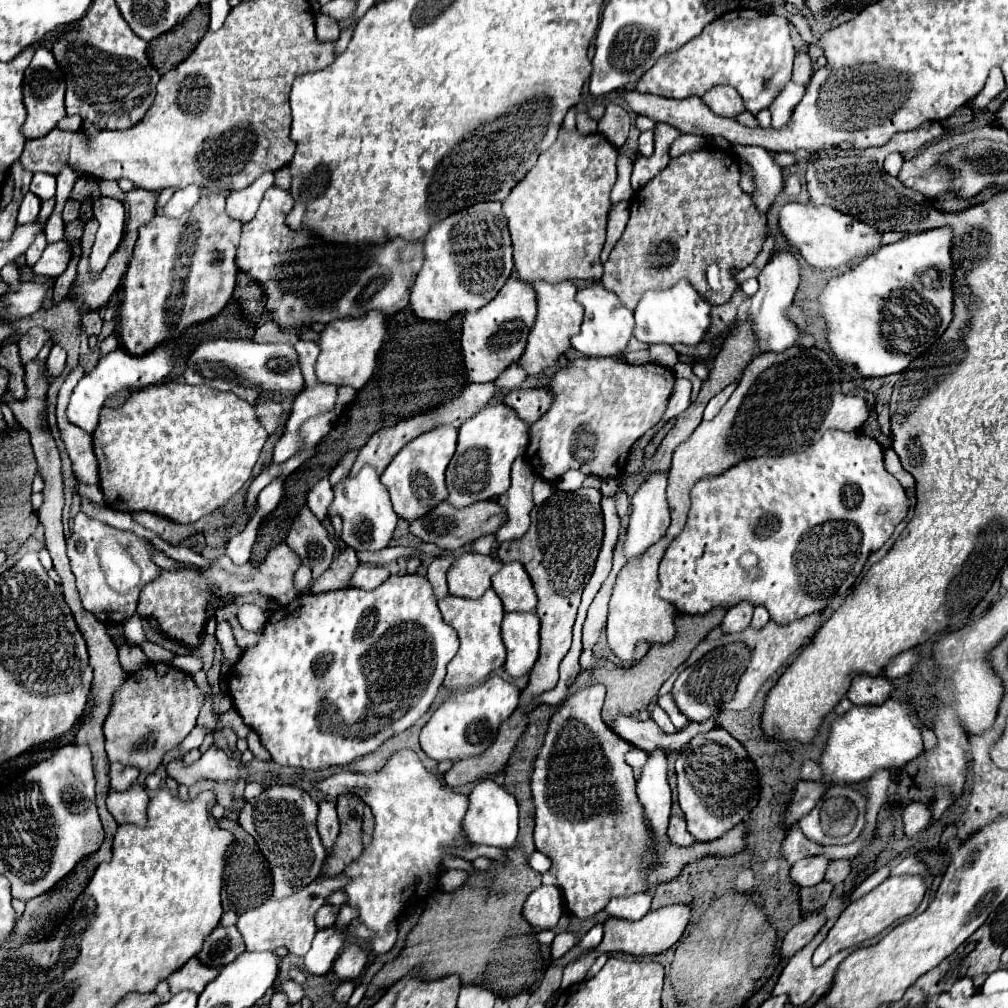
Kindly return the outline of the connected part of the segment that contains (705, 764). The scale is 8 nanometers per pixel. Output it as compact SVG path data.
M722 727L696 735L676 759L678 801L688 821L688 831L696 841L716 841L744 821L756 807L760 779L744 747Z

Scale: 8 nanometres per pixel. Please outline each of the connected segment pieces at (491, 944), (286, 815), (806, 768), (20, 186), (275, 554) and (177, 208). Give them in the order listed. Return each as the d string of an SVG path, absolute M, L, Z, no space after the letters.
M564 701L556 707L552 705L538 705L530 713L530 725L524 731L518 747L514 749L508 767L504 771L506 781L504 787L508 789L510 795L516 797L518 807L520 807L520 835L516 841L514 849L504 851L506 863L504 861L492 861L492 897L486 895L486 889L490 887L488 873L476 873L472 875L472 883L476 881L476 889L472 889L472 883L466 889L454 889L450 893L434 893L426 901L426 909L418 921L418 925L412 929L412 933L406 939L406 947L402 949L400 957L386 963L372 979L366 997L372 997L374 993L392 987L398 979L402 979L410 969L424 965L422 973L428 975L428 979L438 979L446 975L460 975L462 985L474 983L474 985L484 985L492 987L492 991L498 997L506 995L516 995L522 989L530 989L540 983L544 975L544 963L540 963L540 943L536 943L534 937L534 927L524 919L522 907L528 895L542 885L542 875L534 871L528 865L530 853L534 853L534 841L532 841L532 831L534 831L534 803L532 803L532 793L530 793L530 777L534 771L534 761L536 755L542 747L544 735L548 731L548 723L552 715L564 705Z
M274 785L270 789L264 789L256 799L246 801L246 805L240 809L240 827L256 839L262 855L268 861L274 879L274 899L282 899L292 891L300 891L300 887L310 885L320 875L324 847L316 831L316 817L318 803L312 801L306 791L290 785Z
M806 761L800 769L800 777L804 781L818 781L822 777L822 771L820 771L820 765L814 763L814 761Z
M16 161L16 163L12 165L10 173L12 173L12 177L14 177L14 183L16 183L16 187L14 187L14 199L12 199L12 201L20 203L20 199L22 199L22 197L24 197L24 195L30 191L28 187L30 187L32 173L30 173L30 171L26 171L26 169L22 169L20 161Z
M280 543L268 553L266 561L260 563L260 567L254 567L252 563L238 567L226 561L226 555L222 555L214 559L210 567L162 569L152 583L142 587L136 615L156 619L160 629L170 639L176 639L188 647L196 647L200 643L204 625L210 619L208 613L210 595L216 595L218 599L226 599L230 595L236 597L240 593L262 593L266 597L276 599L280 605L288 605L292 599L298 597L298 591L292 583L292 577L298 567L300 567L300 559L296 559L296 553L292 553L292 549L286 543Z
M188 185L184 187L182 191L176 191L172 195L172 199L160 209L164 215L170 215L170 217L180 217L184 211L192 209L192 205L200 199L200 187L194 187L194 185Z

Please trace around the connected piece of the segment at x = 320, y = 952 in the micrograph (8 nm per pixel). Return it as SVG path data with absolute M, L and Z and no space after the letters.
M336 925L318 929L312 941L310 951L304 957L304 969L312 975L324 975L332 969L336 955L340 955L340 947L348 941L348 929L340 931Z

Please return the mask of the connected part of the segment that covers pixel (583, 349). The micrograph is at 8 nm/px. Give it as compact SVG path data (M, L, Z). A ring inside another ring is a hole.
M592 283L578 291L576 301L584 307L582 331L574 335L572 347L586 357L622 357L626 345L634 331L634 313L618 303L618 297L602 287L602 283Z

